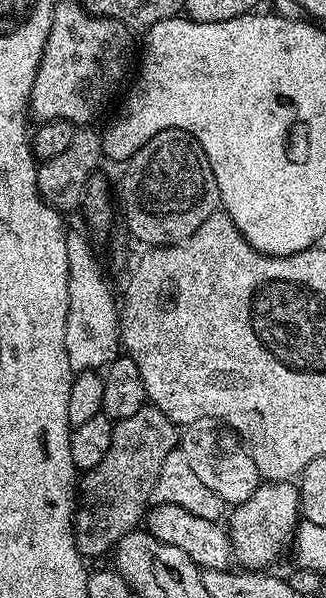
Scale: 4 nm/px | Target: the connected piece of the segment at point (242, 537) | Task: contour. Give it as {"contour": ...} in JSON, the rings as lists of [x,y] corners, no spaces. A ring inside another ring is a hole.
{"contour":[[[288,481],[259,484],[256,492],[244,499],[244,503],[233,506],[229,517],[228,532],[234,548],[234,561],[242,564],[239,566],[246,571],[265,570],[265,565],[272,564],[285,549],[287,552],[294,539],[294,530],[300,524],[297,484]]]}

